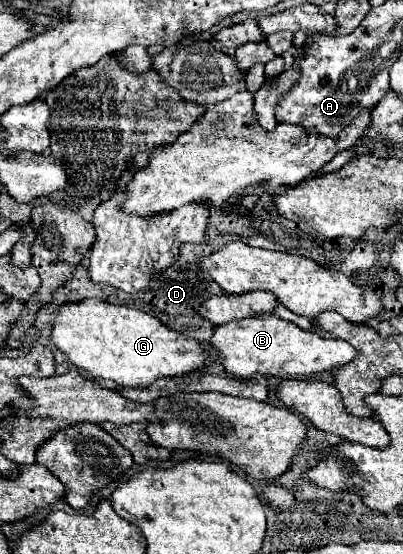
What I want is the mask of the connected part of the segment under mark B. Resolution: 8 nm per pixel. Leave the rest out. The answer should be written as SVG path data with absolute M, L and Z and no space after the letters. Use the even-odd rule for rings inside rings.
M255 316L243 320L231 320L215 328L211 344L221 352L221 364L235 378L251 378L253 374L299 378L307 380L321 372L333 372L339 366L349 364L355 358L355 348L345 340L327 340L317 334L305 332L293 322L279 316Z

